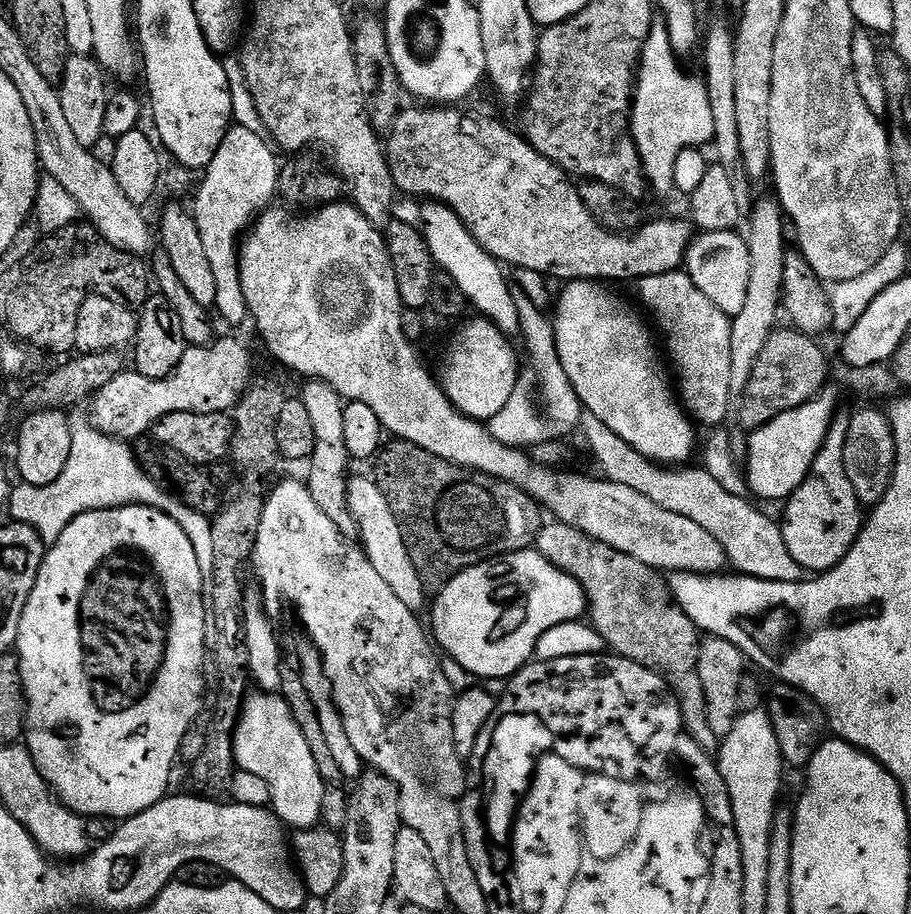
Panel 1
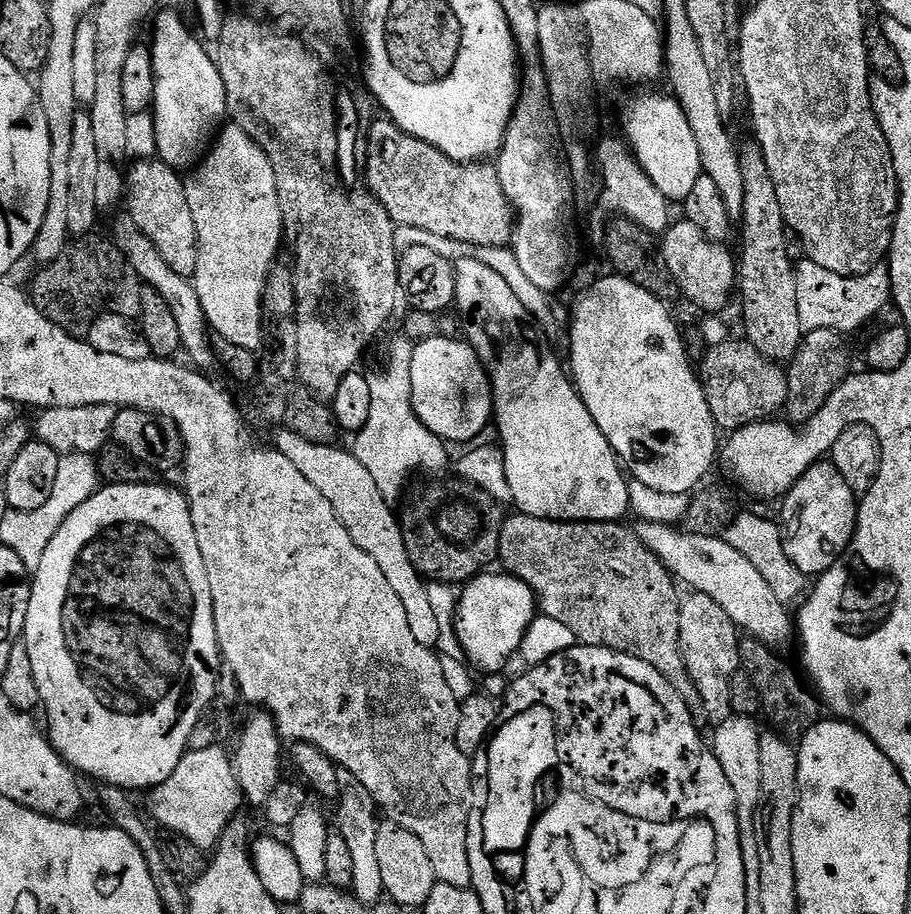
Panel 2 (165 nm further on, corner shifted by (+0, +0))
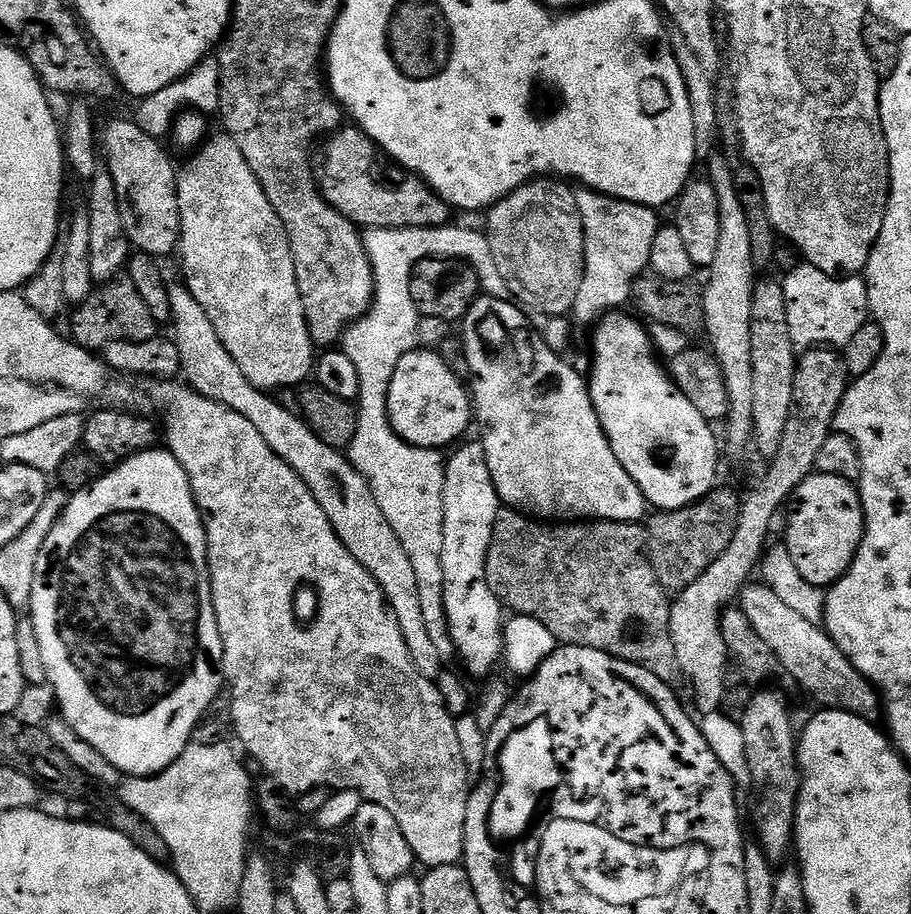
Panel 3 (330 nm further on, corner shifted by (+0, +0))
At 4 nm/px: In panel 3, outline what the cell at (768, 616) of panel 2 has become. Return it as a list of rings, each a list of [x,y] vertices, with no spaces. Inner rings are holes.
[[[752,582],[741,591],[738,607],[750,618],[754,634],[770,646],[774,658],[778,658],[781,669],[789,672],[810,695],[821,700],[823,707],[837,712],[849,712],[864,720],[875,721],[882,712],[882,697],[872,683],[867,680],[842,654],[842,650],[832,641],[832,637],[821,625],[806,622],[790,606],[785,606],[774,594],[774,590],[763,582]]]

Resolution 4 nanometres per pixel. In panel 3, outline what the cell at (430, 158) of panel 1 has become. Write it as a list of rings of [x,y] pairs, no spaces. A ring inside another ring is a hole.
[[[358,126],[341,127],[323,141],[315,165],[316,185],[320,193],[346,219],[361,230],[369,228],[440,228],[449,223],[450,205],[420,176],[407,172],[395,160],[384,155],[379,146]]]

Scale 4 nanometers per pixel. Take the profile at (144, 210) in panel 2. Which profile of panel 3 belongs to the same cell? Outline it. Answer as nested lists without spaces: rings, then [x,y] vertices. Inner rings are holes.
[[[135,119],[112,120],[102,128],[102,156],[108,164],[114,190],[118,190],[118,206],[122,210],[122,226],[126,226],[128,243],[137,253],[163,258],[180,246],[180,211],[178,210],[177,165],[172,165],[168,152],[157,137],[146,134]]]

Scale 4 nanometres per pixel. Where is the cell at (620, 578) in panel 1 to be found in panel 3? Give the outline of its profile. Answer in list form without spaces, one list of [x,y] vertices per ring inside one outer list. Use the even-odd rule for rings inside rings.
[[[504,506],[501,507],[500,513],[496,515],[484,569],[486,570],[486,582],[490,586],[490,590],[494,590],[494,594],[499,598],[501,605],[505,609],[511,610],[513,608],[511,611],[515,615],[529,616],[538,622],[542,622],[542,626],[546,626],[546,630],[550,630],[550,634],[554,634],[554,638],[561,645],[602,650],[614,658],[625,660],[626,662],[637,664],[646,670],[650,670],[650,674],[654,674],[654,678],[662,678],[662,682],[666,682],[667,684],[679,686],[679,684],[683,685],[685,683],[685,678],[678,666],[678,658],[674,654],[674,644],[672,642],[672,635],[670,634],[670,614],[672,613],[670,593],[659,584],[659,580],[655,576],[648,557],[646,532],[639,523],[623,524],[622,522],[614,522],[613,520],[541,522],[533,517],[524,515],[522,512],[517,512]]]

